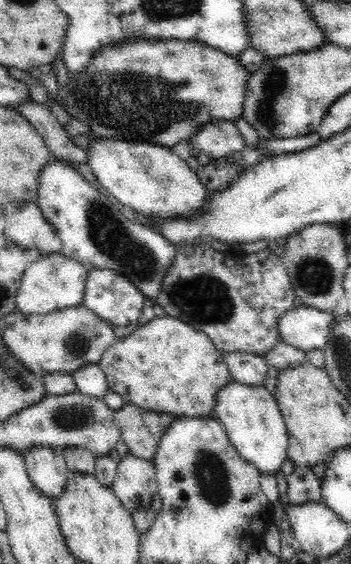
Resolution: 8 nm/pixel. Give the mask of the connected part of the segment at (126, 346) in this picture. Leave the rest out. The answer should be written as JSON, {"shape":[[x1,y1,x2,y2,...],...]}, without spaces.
{"shape":[[156,315,151,321,132,329,128,337,117,339,110,349,106,349,97,364,103,369,109,389,119,393,124,403,180,418,213,416,217,393,232,381,223,354,206,333,184,321,164,315]]}

